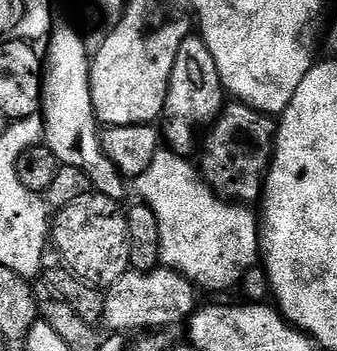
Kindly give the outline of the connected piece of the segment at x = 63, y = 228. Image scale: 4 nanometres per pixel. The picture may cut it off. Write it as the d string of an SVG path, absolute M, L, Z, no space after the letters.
M87 193L59 209L50 221L50 241L60 248L76 276L88 285L107 287L118 283L122 275L130 272L128 214L121 202L101 193Z

